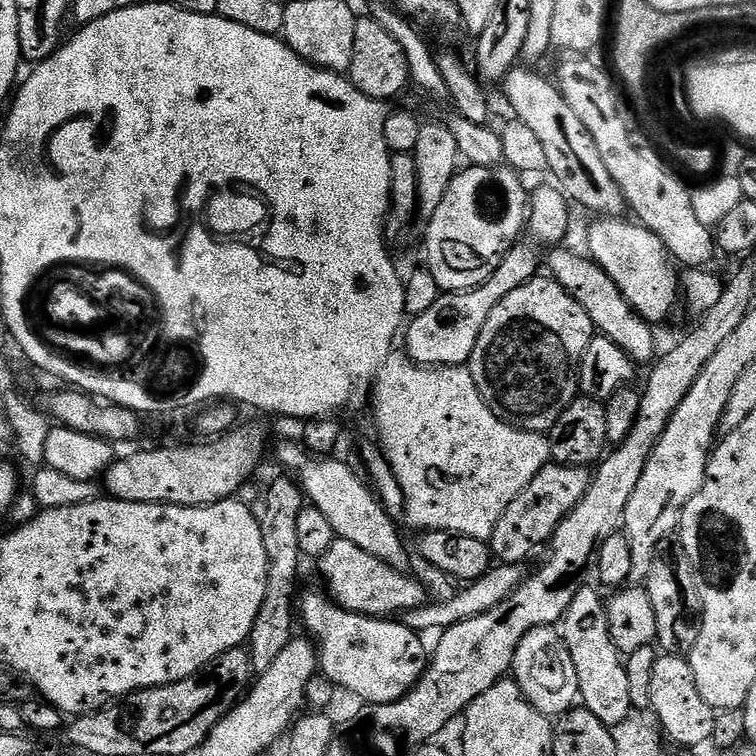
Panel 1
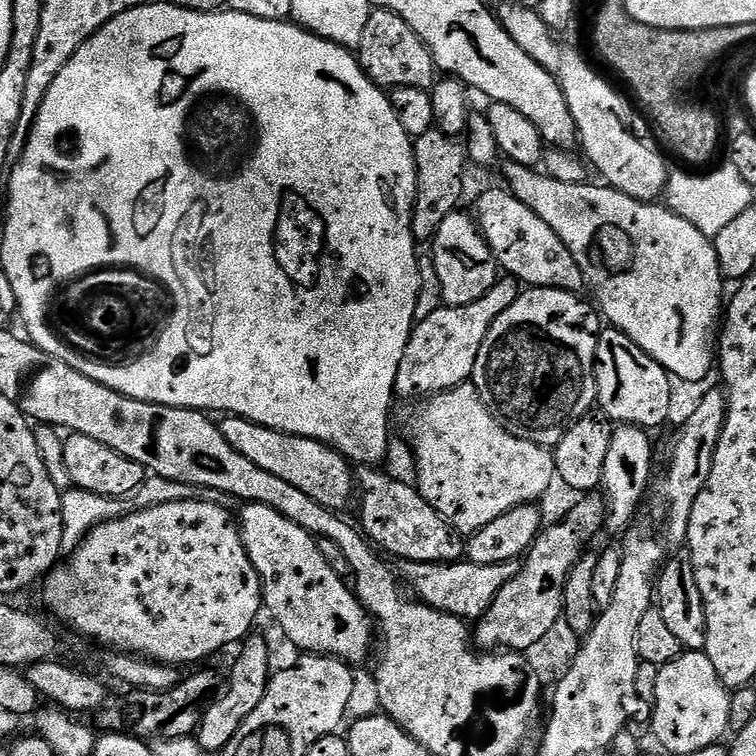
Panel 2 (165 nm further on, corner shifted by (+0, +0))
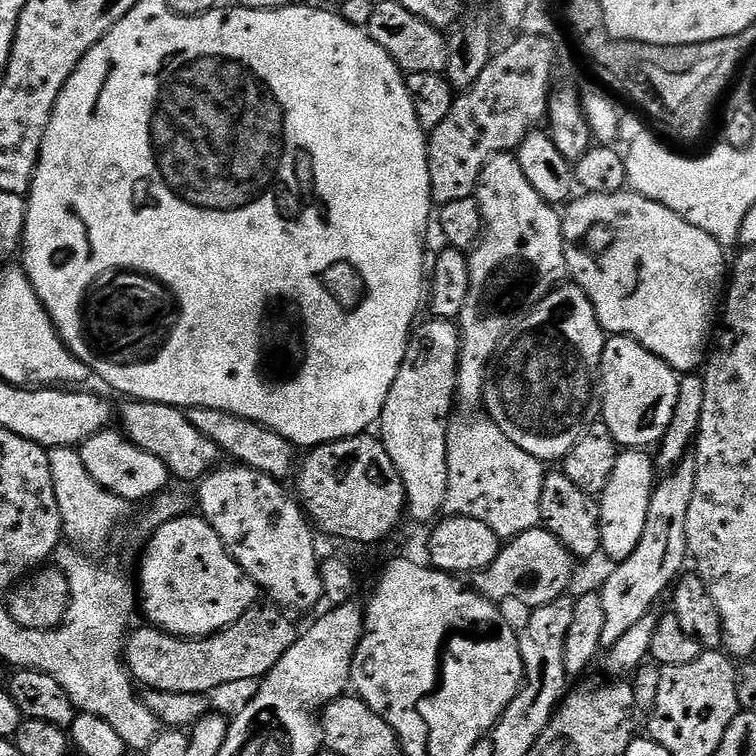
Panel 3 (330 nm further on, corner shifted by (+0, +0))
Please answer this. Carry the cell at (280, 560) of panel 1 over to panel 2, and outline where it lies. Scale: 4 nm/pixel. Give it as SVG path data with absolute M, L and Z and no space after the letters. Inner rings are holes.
M249 635L243 641L239 649L241 652L237 654L236 661L232 664L232 673L226 676L222 691L212 701L208 707L208 713L204 715L200 727L194 733L195 740L205 753L221 753L232 741L234 734L238 734L242 722L246 722L246 718L254 714L258 702L262 702L262 694L266 694L266 686L274 671L272 652L268 649L267 642L256 635Z

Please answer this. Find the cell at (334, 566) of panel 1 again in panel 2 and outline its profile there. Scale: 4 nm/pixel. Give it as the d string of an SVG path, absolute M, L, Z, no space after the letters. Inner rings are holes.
M396 560L394 571L407 587L408 584L412 587L411 595L420 603L439 612L456 616L462 621L475 622L486 614L486 610L490 610L494 598L498 598L498 590L502 590L502 586L506 586L506 582L510 582L510 578L518 575L520 564L515 560L494 566L482 566L471 562L423 564L409 560Z

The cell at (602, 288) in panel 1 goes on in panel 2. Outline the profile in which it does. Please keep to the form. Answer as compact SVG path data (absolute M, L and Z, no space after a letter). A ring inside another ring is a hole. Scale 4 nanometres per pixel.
M500 188L482 193L476 200L474 211L476 226L490 246L497 265L528 288L557 288L579 293L585 287L584 275L566 242L562 242L562 238L558 238L558 234L554 234L554 230L550 230L534 210L530 210L530 206Z

